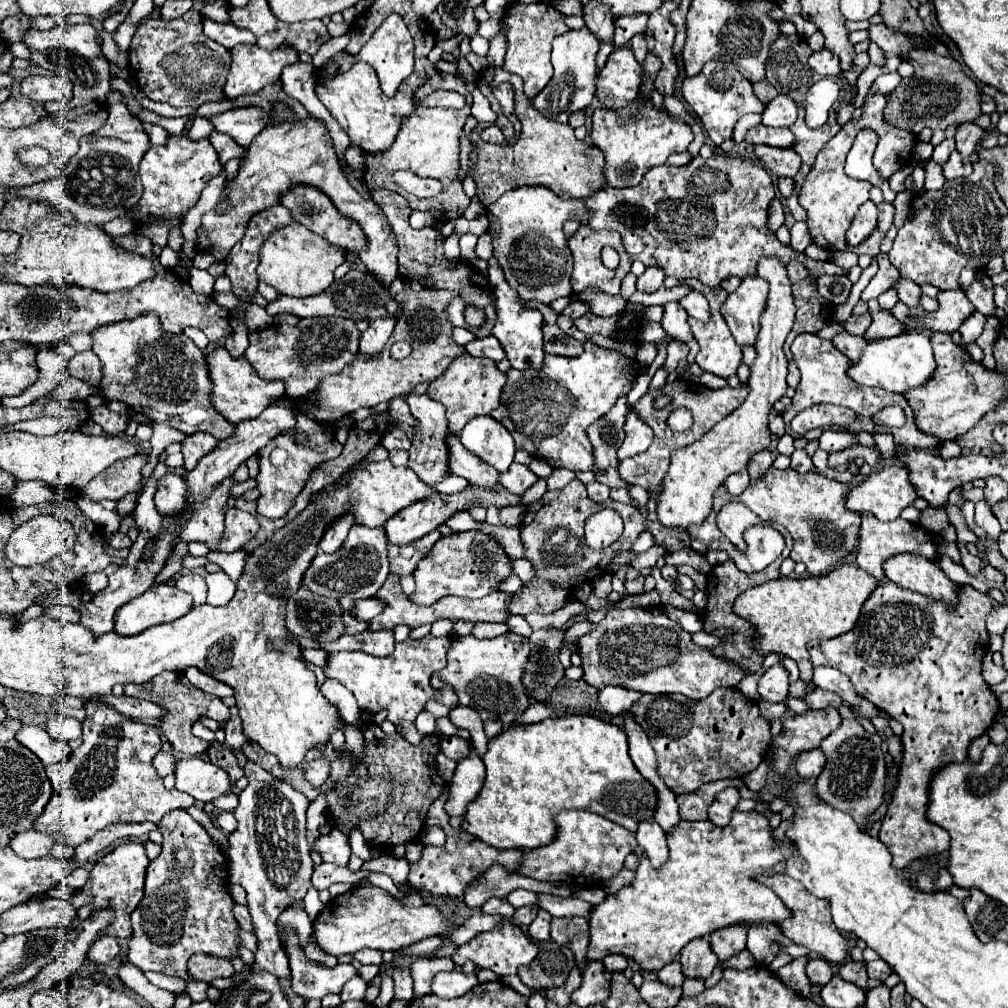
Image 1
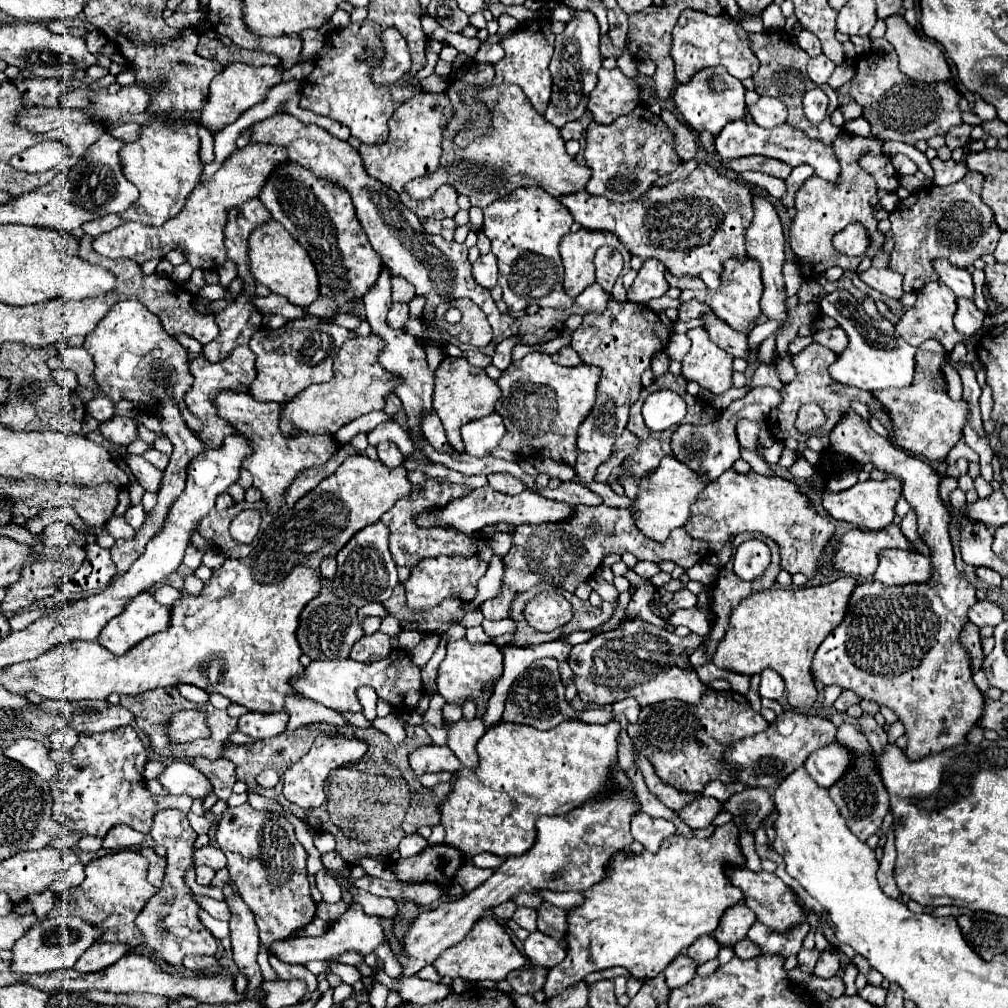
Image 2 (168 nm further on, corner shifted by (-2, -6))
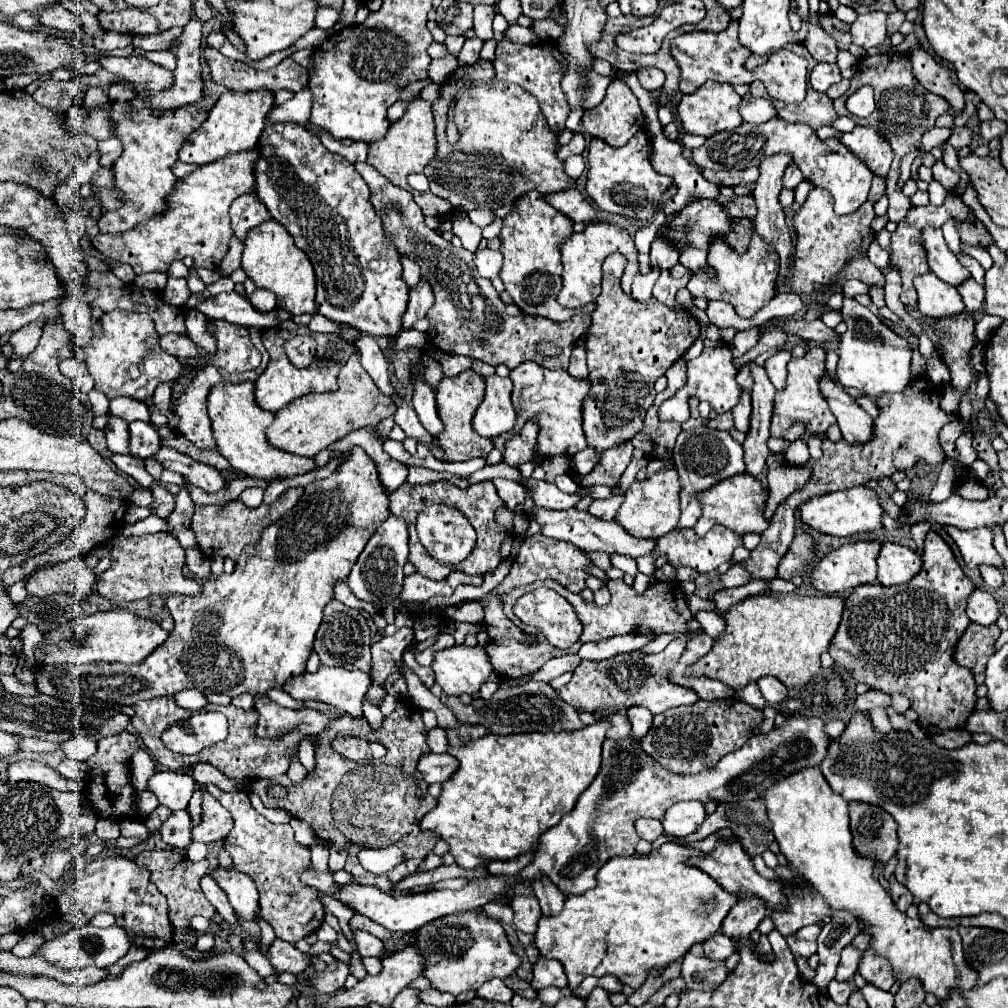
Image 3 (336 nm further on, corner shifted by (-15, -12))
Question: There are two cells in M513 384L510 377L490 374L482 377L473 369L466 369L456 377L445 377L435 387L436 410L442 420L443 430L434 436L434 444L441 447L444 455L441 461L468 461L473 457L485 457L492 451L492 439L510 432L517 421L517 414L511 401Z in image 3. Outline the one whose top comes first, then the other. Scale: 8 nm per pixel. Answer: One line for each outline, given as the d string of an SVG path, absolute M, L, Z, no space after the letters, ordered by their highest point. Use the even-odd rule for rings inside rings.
M466 369L456 377L445 377L435 387L436 410L442 420L443 430L434 436L434 444L441 447L444 455L441 461L468 461L473 457L485 457L492 451L493 443L488 438L478 437L473 431L474 412L484 400L484 377Z
M490 374L484 377L484 400L474 412L473 431L478 437L491 440L510 432L517 421L517 414L511 401L513 384L510 377Z

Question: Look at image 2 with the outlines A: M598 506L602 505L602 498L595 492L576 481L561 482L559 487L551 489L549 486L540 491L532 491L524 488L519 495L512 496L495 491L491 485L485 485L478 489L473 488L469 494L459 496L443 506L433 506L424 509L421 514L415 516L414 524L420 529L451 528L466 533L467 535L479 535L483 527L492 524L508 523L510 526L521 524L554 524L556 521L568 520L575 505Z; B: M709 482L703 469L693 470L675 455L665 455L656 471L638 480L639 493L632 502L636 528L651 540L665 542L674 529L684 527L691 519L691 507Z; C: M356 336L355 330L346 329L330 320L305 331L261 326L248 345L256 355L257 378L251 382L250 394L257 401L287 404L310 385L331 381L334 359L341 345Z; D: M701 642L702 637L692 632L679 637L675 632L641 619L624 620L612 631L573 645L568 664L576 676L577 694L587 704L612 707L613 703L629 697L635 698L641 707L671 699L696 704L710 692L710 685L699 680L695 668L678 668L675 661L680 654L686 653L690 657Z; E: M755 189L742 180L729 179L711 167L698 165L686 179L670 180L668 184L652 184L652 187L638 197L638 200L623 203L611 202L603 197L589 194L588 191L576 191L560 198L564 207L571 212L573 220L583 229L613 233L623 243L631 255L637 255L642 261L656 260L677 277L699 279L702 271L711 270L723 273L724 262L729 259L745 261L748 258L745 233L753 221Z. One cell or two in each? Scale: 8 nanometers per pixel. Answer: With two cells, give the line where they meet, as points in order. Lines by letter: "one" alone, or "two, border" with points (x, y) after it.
A: two, border (539, 491), (548, 498), (566, 502), (571, 506)
B: one
C: one
D: one
E: one

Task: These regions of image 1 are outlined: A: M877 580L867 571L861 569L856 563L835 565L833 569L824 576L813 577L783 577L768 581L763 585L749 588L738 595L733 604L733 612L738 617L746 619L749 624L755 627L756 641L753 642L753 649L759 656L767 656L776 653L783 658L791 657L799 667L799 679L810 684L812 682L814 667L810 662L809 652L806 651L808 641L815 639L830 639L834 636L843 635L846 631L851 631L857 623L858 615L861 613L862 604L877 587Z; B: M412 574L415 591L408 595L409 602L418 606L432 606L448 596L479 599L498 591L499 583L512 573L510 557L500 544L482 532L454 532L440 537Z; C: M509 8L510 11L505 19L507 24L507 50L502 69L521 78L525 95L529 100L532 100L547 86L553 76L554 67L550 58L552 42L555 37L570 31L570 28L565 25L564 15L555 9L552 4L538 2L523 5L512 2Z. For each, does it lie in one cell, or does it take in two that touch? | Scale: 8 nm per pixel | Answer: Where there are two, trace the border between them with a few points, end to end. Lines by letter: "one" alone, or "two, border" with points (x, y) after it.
A: one
B: one
C: one

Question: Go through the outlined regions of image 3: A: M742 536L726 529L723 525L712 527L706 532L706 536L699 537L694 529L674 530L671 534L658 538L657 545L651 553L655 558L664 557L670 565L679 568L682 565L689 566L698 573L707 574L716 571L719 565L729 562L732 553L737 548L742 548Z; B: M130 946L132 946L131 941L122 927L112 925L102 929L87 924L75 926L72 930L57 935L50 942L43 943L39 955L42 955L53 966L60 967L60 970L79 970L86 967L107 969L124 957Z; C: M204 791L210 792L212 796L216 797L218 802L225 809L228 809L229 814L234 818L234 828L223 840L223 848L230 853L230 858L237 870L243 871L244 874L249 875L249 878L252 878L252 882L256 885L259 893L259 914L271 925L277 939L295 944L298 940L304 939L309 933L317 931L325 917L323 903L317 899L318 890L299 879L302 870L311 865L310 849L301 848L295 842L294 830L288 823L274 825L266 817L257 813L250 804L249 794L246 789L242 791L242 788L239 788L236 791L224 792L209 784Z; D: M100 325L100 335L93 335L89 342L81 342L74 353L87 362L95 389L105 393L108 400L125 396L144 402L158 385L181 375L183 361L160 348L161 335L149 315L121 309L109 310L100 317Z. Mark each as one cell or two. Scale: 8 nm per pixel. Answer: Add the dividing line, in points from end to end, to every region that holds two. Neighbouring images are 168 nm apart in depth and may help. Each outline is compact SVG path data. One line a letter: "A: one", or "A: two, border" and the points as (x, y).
A: one
B: one
C: one
D: one

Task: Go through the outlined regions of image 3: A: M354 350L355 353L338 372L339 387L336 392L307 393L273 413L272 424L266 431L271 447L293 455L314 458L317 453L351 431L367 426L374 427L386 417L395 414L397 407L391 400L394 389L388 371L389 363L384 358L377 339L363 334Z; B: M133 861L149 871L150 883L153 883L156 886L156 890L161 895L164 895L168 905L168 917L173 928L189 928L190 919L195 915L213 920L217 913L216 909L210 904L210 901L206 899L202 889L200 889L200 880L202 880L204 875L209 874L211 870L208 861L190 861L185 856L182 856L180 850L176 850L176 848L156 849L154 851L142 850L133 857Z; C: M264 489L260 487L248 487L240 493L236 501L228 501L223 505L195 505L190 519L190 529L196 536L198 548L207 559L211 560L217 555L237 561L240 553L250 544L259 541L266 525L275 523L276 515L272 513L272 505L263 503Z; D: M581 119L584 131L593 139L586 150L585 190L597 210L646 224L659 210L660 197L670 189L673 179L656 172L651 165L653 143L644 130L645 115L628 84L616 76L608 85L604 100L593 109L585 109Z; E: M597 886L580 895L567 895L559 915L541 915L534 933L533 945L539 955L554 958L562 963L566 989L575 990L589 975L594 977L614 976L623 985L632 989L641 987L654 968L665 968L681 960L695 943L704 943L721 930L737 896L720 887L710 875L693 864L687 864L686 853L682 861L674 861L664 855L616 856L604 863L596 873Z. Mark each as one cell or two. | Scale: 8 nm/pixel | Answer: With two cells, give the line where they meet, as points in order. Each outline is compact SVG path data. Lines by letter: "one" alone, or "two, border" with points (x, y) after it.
A: two, border (355, 350), (359, 356), (360, 363), (374, 384), (386, 395), (390, 396)
B: one
C: two, border (239, 497), (250, 507), (257, 506), (262, 502)
D: two, border (643, 129), (638, 130), (623, 145), (618, 147), (610, 145), (601, 138), (593, 138)
E: one

